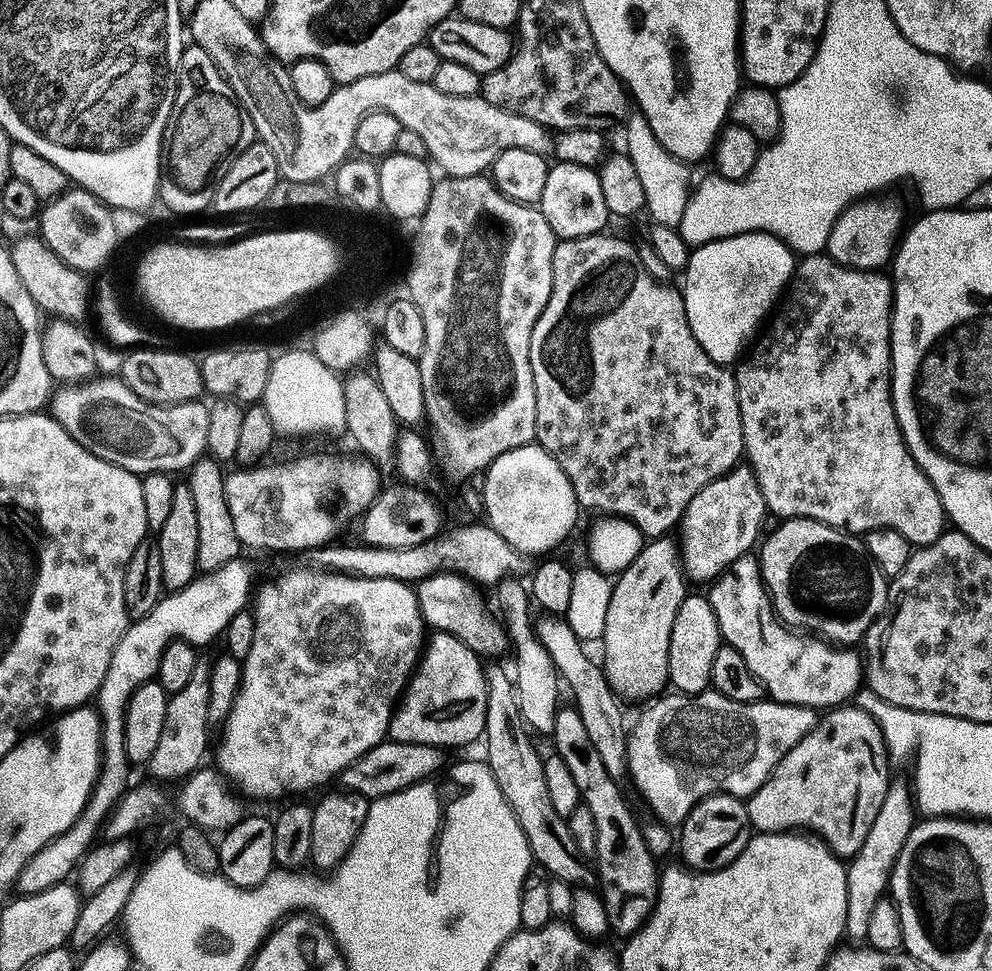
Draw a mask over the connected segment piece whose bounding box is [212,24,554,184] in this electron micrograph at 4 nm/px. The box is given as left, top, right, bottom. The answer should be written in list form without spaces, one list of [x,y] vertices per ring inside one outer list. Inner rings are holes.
[[[224,24],[218,34],[228,41],[228,44],[221,52],[212,52],[214,66],[218,66],[218,70],[226,78],[226,82],[234,90],[236,97],[244,98],[244,100],[250,102],[246,105],[250,108],[243,109],[252,110],[252,113],[248,116],[254,122],[259,143],[270,147],[270,150],[274,150],[274,158],[278,159],[280,175],[285,180],[294,183],[312,184],[327,181],[353,155],[356,139],[358,138],[358,126],[361,124],[362,118],[366,118],[372,112],[392,114],[394,118],[398,119],[400,125],[418,135],[418,138],[426,144],[429,159],[434,164],[436,162],[435,167],[438,170],[440,168],[444,172],[442,174],[449,179],[485,175],[491,169],[494,161],[506,150],[529,149],[531,153],[536,153],[545,158],[553,153],[553,135],[549,132],[549,129],[542,127],[541,124],[531,122],[528,118],[522,118],[520,115],[514,115],[513,112],[504,111],[494,106],[483,96],[477,95],[474,98],[447,97],[446,94],[442,94],[437,90],[434,84],[410,82],[410,78],[402,78],[399,70],[386,74],[374,74],[370,78],[358,78],[358,82],[339,85],[336,91],[330,94],[330,98],[316,108],[314,128],[312,128],[312,122],[310,122],[308,130],[302,122],[298,124],[296,114],[294,114],[296,122],[286,122],[288,126],[284,126],[282,118],[268,120],[268,116],[264,118],[264,116],[258,114],[264,114],[264,112],[270,110],[270,102],[264,102],[264,100],[270,100],[271,92],[290,91],[292,88],[291,71],[282,61],[272,57],[267,46],[264,45],[263,35],[256,39],[256,44],[251,48],[246,42],[238,42],[238,30],[227,28]]]

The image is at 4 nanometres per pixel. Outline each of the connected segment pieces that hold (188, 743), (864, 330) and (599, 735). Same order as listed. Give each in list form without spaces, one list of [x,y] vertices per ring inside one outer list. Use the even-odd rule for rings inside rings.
[[[201,662],[198,670],[194,670],[194,679],[186,685],[186,690],[175,693],[168,701],[168,709],[166,710],[165,729],[162,732],[162,740],[158,745],[158,750],[154,751],[154,756],[146,765],[147,771],[152,771],[151,779],[156,782],[160,780],[177,780],[183,782],[188,777],[193,776],[201,768],[205,767],[207,758],[210,756],[210,748],[208,752],[208,730],[210,730],[210,692],[211,692],[211,676],[213,665],[208,662]]]
[[[827,254],[805,256],[799,261],[795,277],[787,289],[786,299],[783,301],[783,304],[785,303],[784,312],[777,311],[775,313],[776,321],[774,321],[774,316],[771,323],[767,325],[768,333],[766,333],[766,328],[763,335],[759,337],[758,343],[747,353],[746,359],[734,372],[738,386],[738,402],[742,410],[744,451],[747,459],[753,460],[751,463],[754,465],[754,471],[758,478],[758,486],[762,486],[762,498],[766,498],[766,506],[773,517],[780,516],[781,521],[813,520],[822,522],[826,526],[849,534],[867,534],[883,528],[893,528],[914,546],[927,546],[938,542],[938,538],[944,535],[946,517],[938,490],[934,490],[930,478],[926,478],[924,471],[914,462],[914,458],[908,452],[902,430],[898,426],[898,414],[894,410],[892,401],[894,284],[887,275],[885,276],[879,271],[859,272],[857,268],[847,268]]]
[[[543,615],[535,623],[536,637],[543,644],[546,652],[552,658],[561,679],[574,694],[575,707],[586,730],[589,731],[590,742],[597,747],[598,754],[605,763],[606,772],[614,780],[614,784],[622,790],[631,787],[631,777],[628,774],[628,725],[622,712],[623,705],[616,693],[609,686],[608,677],[603,667],[593,664],[583,648],[584,644],[575,634],[569,623],[561,617]]]

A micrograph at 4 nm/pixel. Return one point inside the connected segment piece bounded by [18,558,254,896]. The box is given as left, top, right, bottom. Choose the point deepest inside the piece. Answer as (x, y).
(200, 613)

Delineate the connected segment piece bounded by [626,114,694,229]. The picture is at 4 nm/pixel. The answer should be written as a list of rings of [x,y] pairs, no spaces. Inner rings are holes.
[[[634,114],[626,124],[626,155],[634,164],[644,186],[646,194],[646,210],[652,216],[652,222],[658,226],[679,229],[686,214],[686,206],[694,190],[691,167],[684,161],[674,158],[665,147],[658,142],[657,135],[651,130],[644,116]]]

